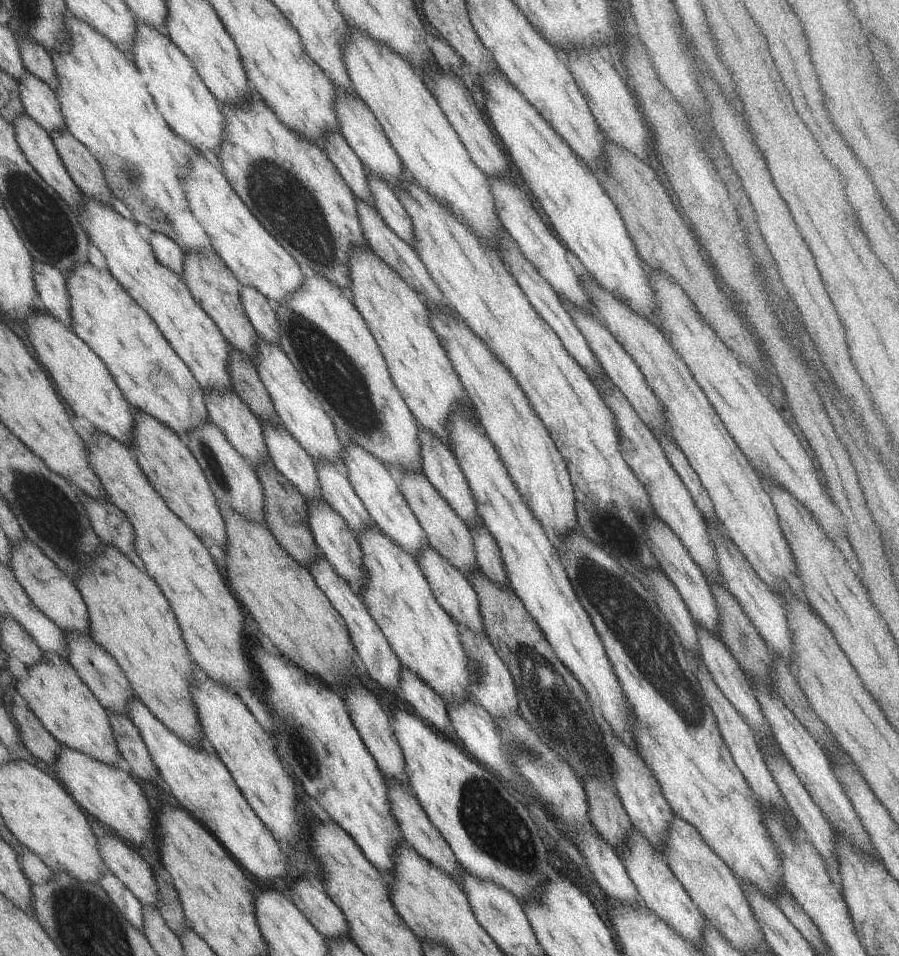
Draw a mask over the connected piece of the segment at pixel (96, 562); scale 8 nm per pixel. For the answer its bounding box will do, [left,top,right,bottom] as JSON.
[74,544,208,747]

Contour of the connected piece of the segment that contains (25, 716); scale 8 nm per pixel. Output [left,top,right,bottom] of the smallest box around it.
[10,706,59,766]

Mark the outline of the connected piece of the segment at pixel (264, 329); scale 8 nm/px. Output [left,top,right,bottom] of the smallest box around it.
[240,286,279,346]

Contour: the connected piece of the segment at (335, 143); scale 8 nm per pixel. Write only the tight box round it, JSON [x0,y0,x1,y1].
[324,131,373,206]

